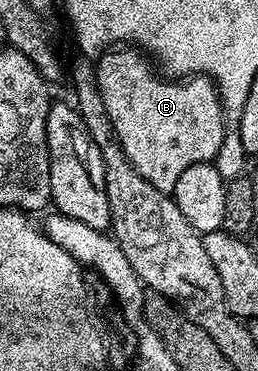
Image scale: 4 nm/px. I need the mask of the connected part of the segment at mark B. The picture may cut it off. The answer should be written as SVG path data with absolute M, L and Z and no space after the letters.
M111 48L97 55L94 78L98 82L104 108L108 108L108 116L112 116L112 128L116 128L124 156L128 156L132 168L136 168L136 172L140 172L140 176L144 176L152 188L170 194L176 188L176 180L180 180L181 174L189 166L213 162L220 152L228 123L222 109L222 100L218 96L218 87L211 79L205 76L186 76L181 80L171 80L145 60L141 49Z

